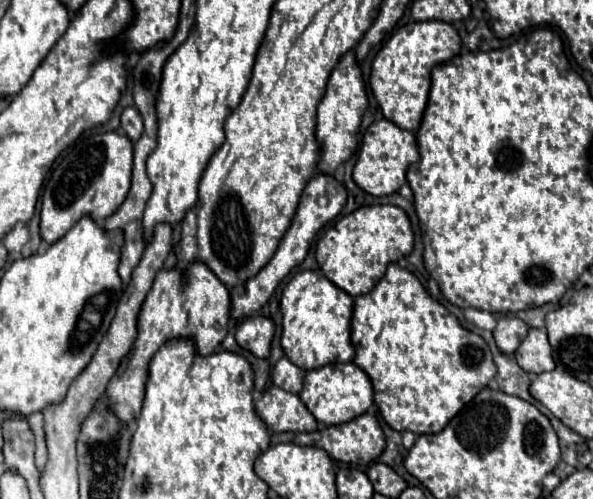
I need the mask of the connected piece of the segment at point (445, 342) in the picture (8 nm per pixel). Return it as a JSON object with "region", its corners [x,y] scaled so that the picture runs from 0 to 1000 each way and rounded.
{"region":[[[669,527],[656,531],[629,583],[599,599],[592,687],[599,695],[595,727],[622,752],[639,828],[666,864],[696,864],[707,872],[740,868],[838,747],[821,687],[781,659],[744,607],[720,591],[707,559]]]}

